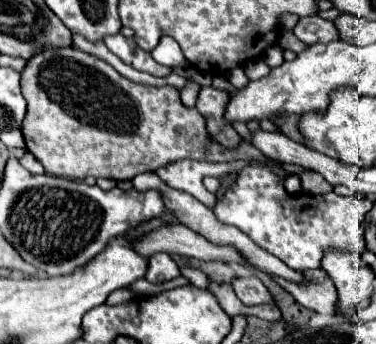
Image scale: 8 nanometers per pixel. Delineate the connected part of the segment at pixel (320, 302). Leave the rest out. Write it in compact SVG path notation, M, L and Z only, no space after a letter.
M322 267L304 273L304 277L308 277L308 285L296 285L296 283L284 281L280 277L274 277L274 279L288 293L292 293L294 299L298 303L302 303L304 307L318 311L318 313L326 313L326 315L336 315L338 294L332 277L328 277L328 273L324 273Z

